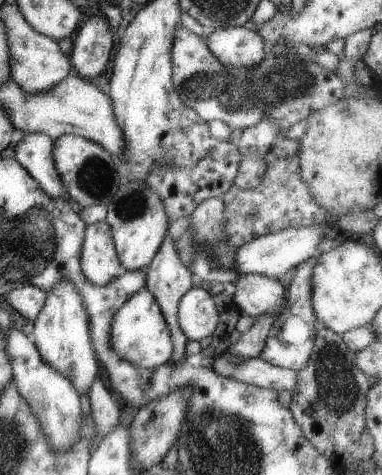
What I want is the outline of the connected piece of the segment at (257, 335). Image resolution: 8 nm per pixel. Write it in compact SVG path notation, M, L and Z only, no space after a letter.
M272 314L256 316L249 329L240 334L237 342L228 346L227 352L242 359L259 356L275 317Z

